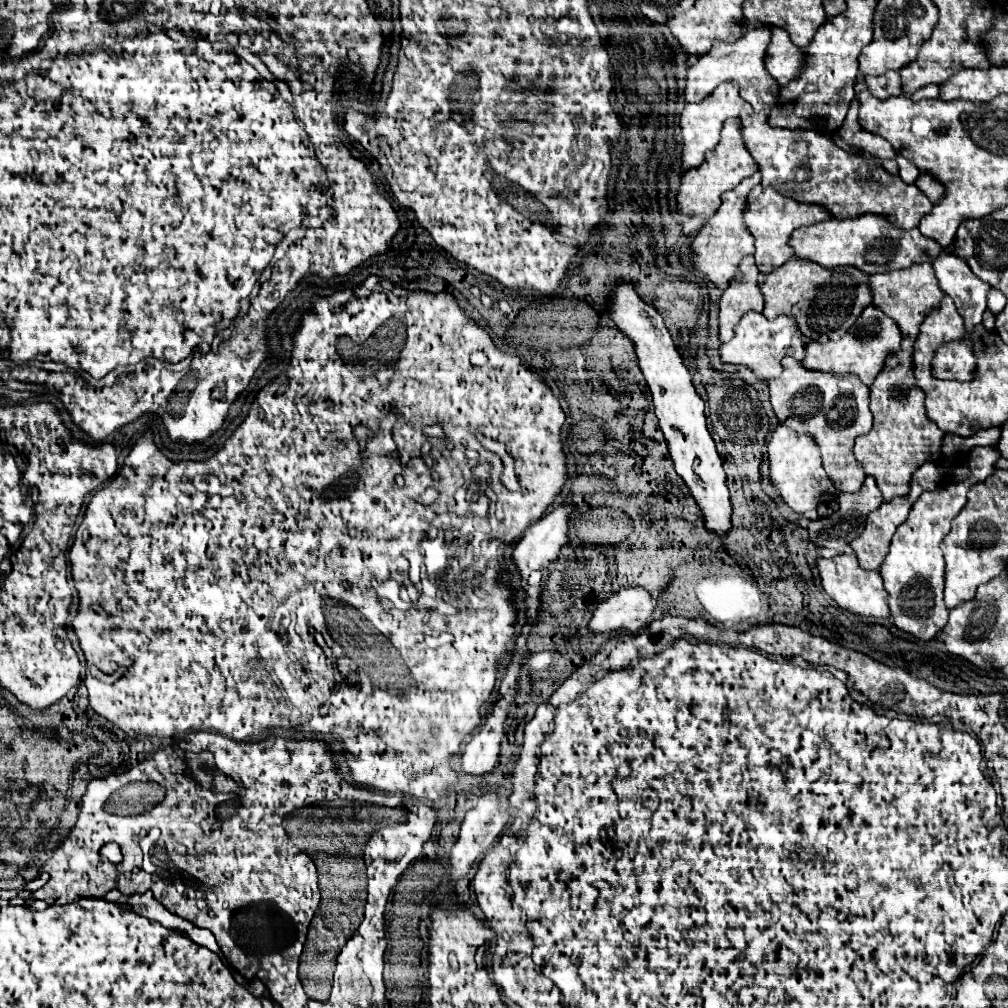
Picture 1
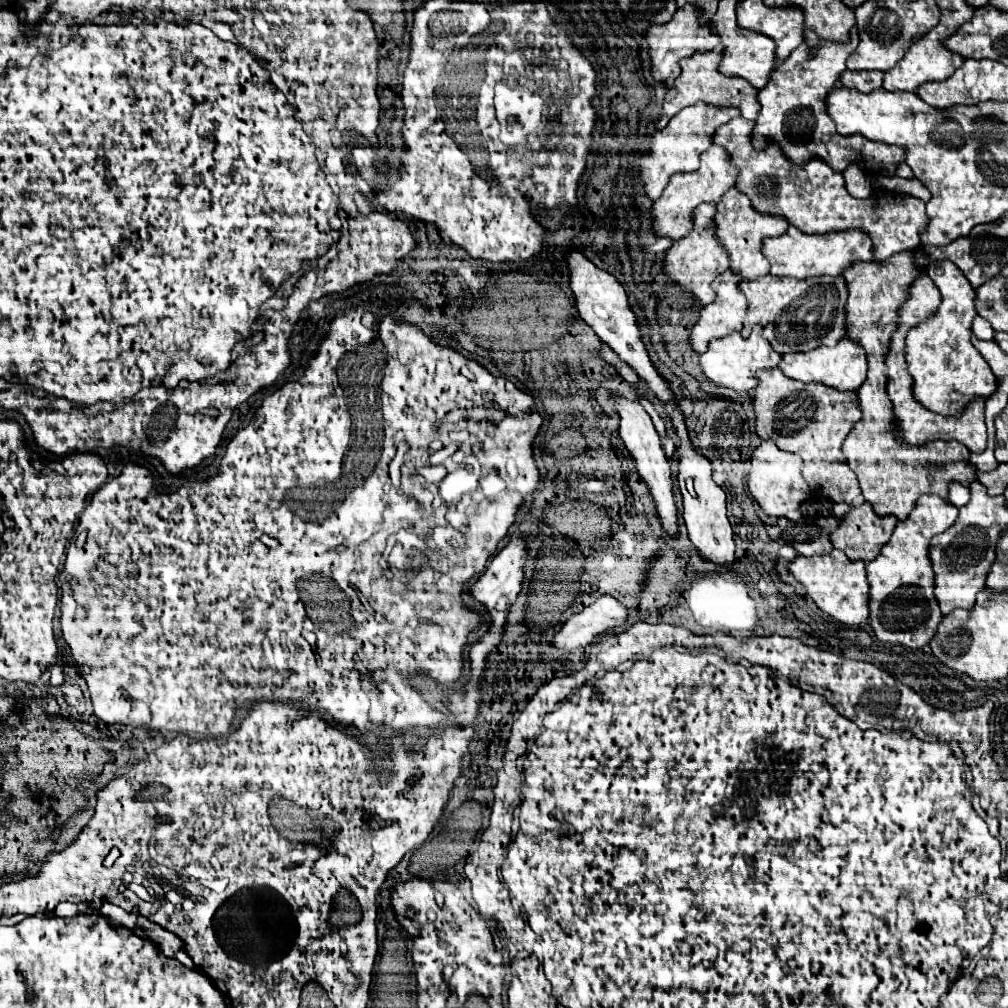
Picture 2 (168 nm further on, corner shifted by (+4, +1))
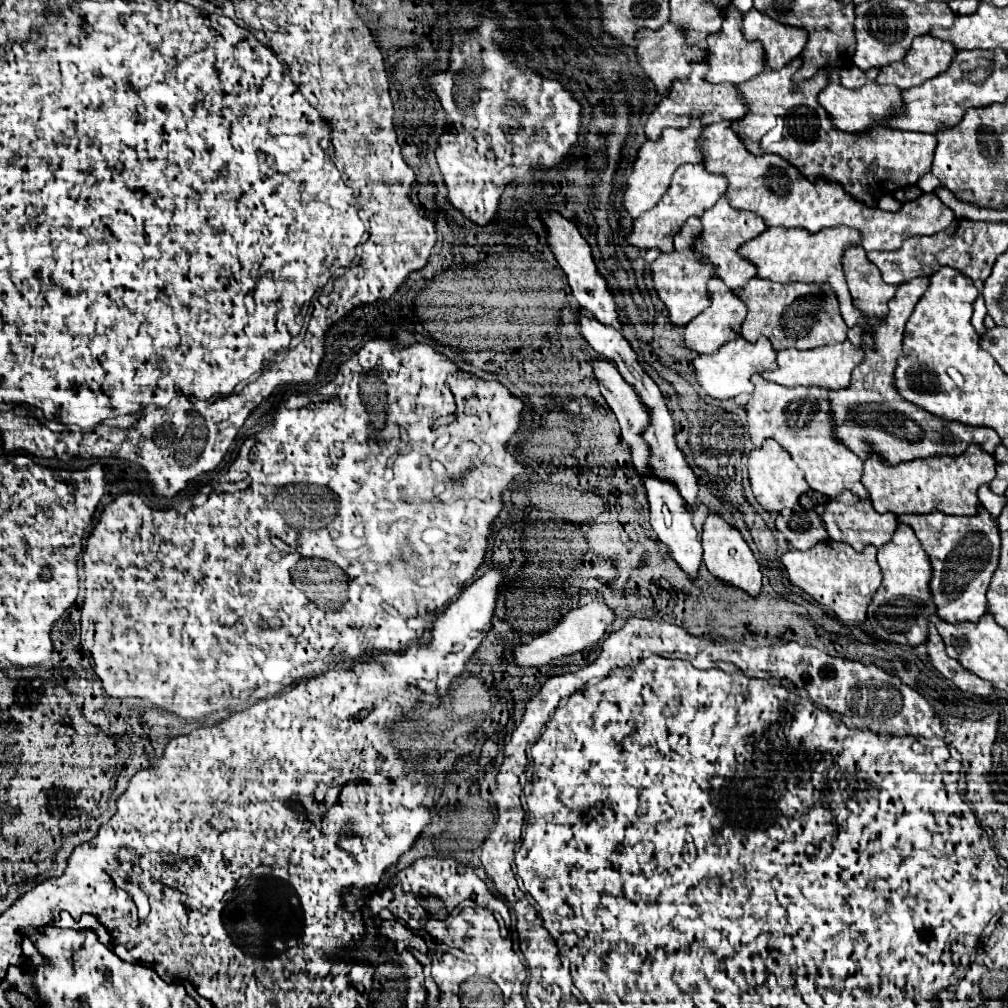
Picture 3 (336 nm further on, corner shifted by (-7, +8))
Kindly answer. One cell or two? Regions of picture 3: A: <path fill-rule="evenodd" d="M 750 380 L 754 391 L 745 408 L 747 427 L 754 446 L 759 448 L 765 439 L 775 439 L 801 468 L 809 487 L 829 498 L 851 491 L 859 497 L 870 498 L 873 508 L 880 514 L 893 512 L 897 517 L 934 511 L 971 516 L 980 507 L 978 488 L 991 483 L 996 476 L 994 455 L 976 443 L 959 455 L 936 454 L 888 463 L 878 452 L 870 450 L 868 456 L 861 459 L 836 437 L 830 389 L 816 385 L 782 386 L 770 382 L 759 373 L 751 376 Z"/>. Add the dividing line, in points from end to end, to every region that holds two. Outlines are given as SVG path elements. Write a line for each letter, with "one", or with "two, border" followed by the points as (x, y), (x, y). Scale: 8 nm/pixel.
A: two, border (864, 459), (862, 461), (860, 482), (868, 496)

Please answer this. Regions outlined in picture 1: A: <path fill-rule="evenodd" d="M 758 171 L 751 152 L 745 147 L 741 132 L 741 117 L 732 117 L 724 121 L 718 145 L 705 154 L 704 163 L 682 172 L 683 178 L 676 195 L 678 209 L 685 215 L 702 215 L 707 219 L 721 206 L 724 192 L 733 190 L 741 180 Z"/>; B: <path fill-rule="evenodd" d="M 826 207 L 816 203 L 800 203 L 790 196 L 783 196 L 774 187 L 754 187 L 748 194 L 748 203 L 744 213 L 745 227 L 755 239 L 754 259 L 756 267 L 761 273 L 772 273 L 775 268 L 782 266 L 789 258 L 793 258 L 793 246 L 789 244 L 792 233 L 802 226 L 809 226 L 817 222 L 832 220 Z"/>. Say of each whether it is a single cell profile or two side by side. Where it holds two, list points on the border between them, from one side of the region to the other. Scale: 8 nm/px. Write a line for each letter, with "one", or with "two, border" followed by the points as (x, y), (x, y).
A: one
B: one

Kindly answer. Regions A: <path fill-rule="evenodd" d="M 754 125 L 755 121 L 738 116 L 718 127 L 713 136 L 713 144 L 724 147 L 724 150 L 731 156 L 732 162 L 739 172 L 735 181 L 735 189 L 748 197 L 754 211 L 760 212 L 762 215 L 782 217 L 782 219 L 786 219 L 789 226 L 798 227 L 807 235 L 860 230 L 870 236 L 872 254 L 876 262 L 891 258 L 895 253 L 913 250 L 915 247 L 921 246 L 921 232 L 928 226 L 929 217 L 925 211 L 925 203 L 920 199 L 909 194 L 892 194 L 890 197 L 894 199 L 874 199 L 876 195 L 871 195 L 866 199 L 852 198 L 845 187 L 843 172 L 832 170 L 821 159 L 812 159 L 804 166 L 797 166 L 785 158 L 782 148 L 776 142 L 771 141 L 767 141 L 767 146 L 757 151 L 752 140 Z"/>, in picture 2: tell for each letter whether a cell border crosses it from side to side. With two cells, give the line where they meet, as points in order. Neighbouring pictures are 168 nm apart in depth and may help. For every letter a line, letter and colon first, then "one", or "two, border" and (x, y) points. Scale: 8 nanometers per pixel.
A: one

